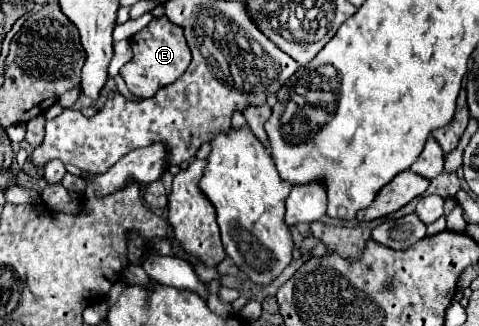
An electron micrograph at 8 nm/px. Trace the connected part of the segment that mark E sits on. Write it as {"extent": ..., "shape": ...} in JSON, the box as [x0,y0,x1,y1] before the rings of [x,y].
{"extent":[120,17,192,99],"shape":[[[166,17],[152,19],[142,31],[138,31],[130,39],[130,45],[132,45],[134,57],[130,59],[130,63],[126,63],[120,69],[120,77],[126,81],[130,93],[136,97],[142,97],[142,99],[154,97],[158,89],[174,83],[186,71],[186,67],[192,59],[184,33],[182,33],[182,27],[172,25]]]}

